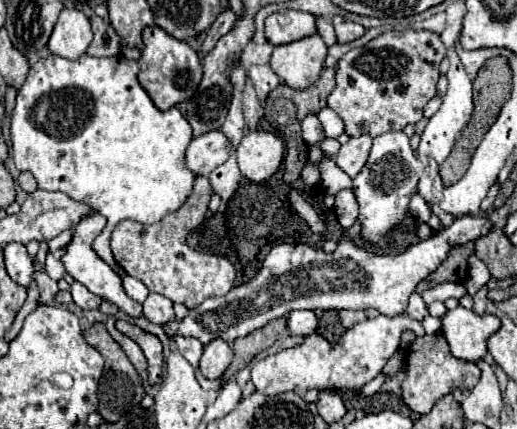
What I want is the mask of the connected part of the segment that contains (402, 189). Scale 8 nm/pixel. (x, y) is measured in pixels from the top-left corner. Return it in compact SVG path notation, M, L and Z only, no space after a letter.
M389 131L373 139L371 155L353 181L353 191L359 203L359 219L363 221L363 237L369 243L385 245L387 235L409 211L409 199L417 191L417 181L423 173L423 163L409 147L409 137L403 131Z

